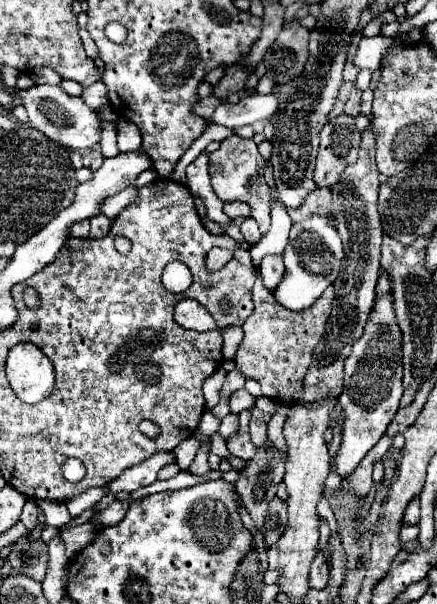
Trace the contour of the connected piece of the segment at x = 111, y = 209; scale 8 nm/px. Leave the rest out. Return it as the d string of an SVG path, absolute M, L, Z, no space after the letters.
M126 187L124 191L121 191L112 197L108 197L105 201L102 201L100 211L102 211L102 213L107 217L114 219L114 217L117 217L120 212L128 206L130 201L134 201L134 197L136 197L136 189Z

